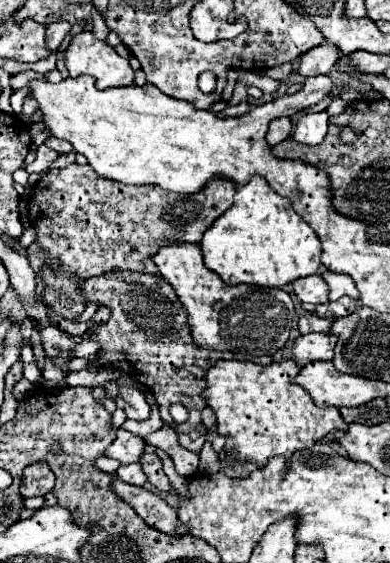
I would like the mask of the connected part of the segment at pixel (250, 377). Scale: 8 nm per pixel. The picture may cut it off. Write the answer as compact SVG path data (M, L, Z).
M217 361L215 367L207 371L207 389L205 389L205 401L217 415L217 433L223 437L229 437L225 441L225 447L217 453L221 469L231 479L245 479L251 475L253 469L261 469L267 465L269 457L285 457L287 461L295 451L311 449L317 441L321 441L331 431L345 431L347 425L339 415L339 409L333 407L317 407L309 393L301 389L299 385L291 383L299 373L299 367L295 361L279 361L271 363L267 367L255 365L255 363L243 363L243 361Z

